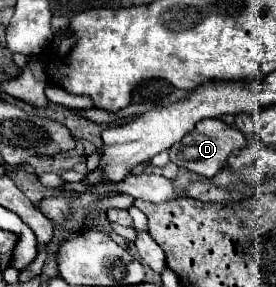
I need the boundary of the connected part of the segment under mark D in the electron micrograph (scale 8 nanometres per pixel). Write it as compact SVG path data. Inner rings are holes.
M202 120L190 134L186 134L186 138L170 148L170 160L180 168L188 168L196 174L212 178L228 164L228 156L244 146L248 146L248 138L238 128L228 126L222 120Z

